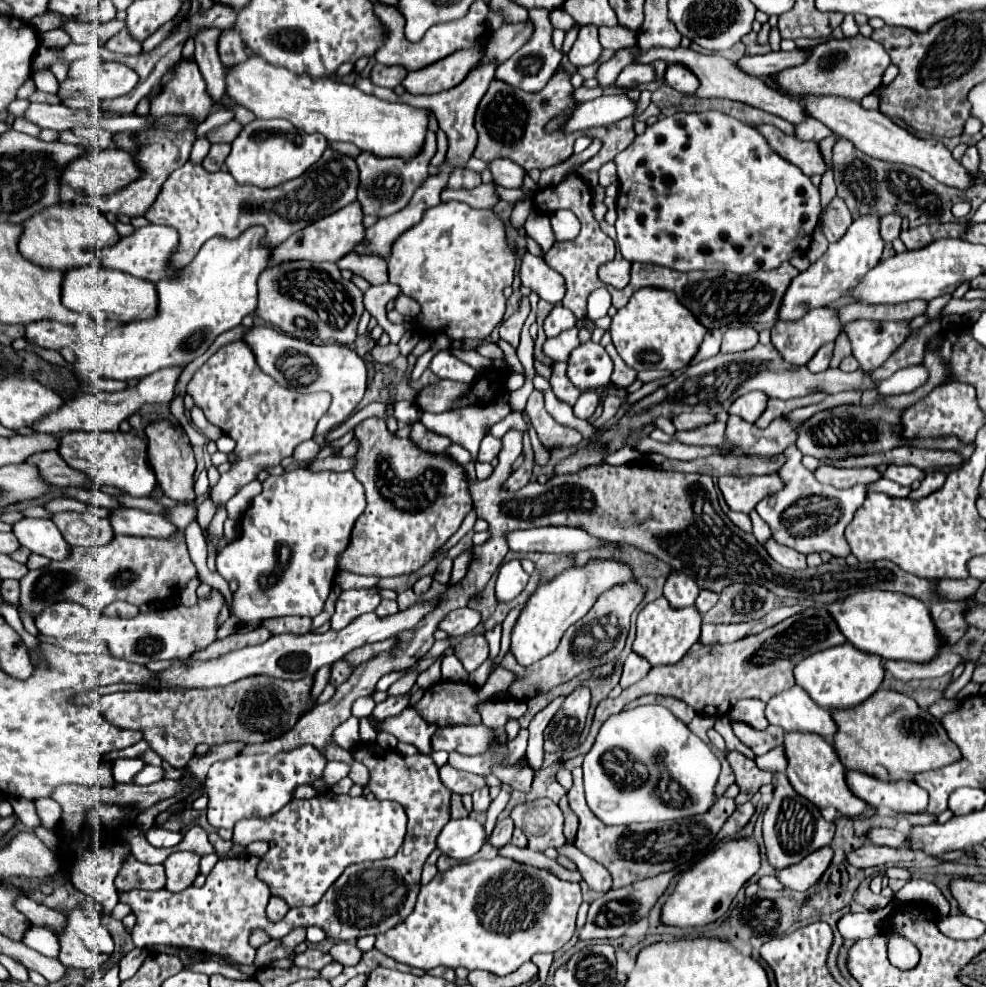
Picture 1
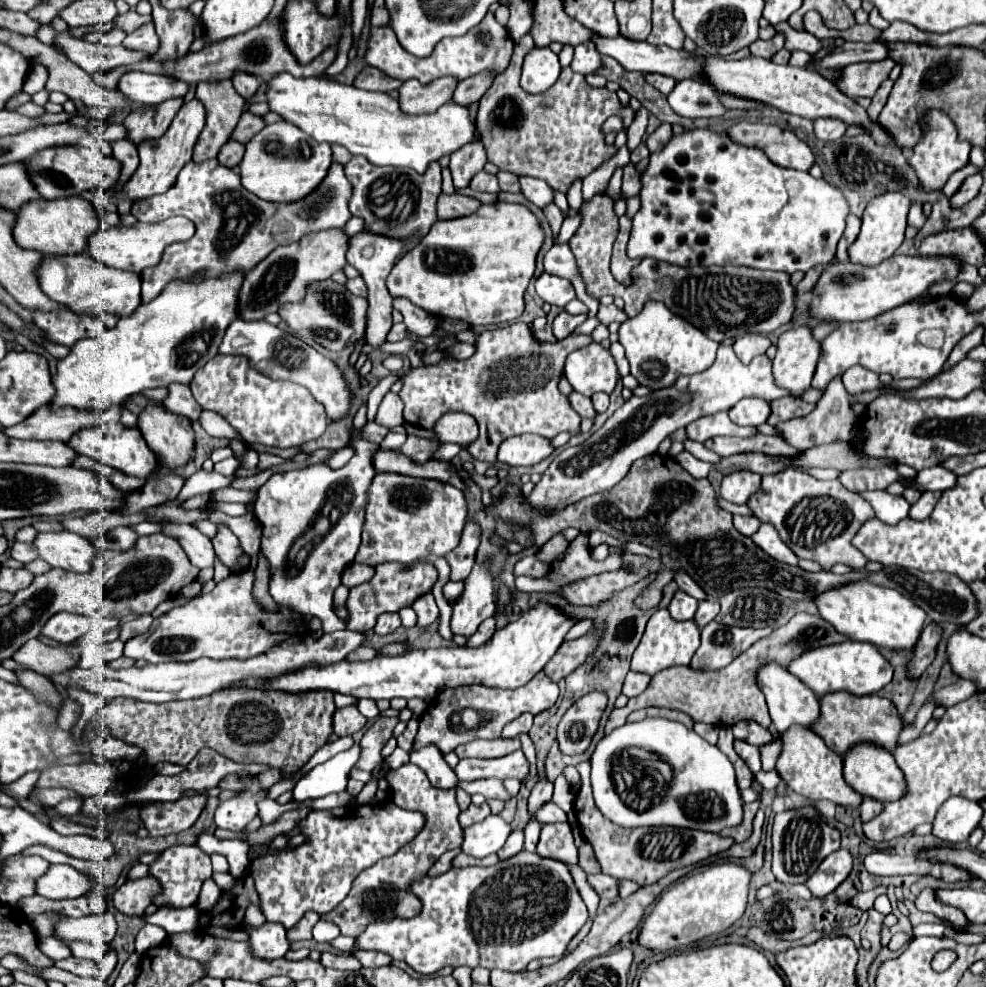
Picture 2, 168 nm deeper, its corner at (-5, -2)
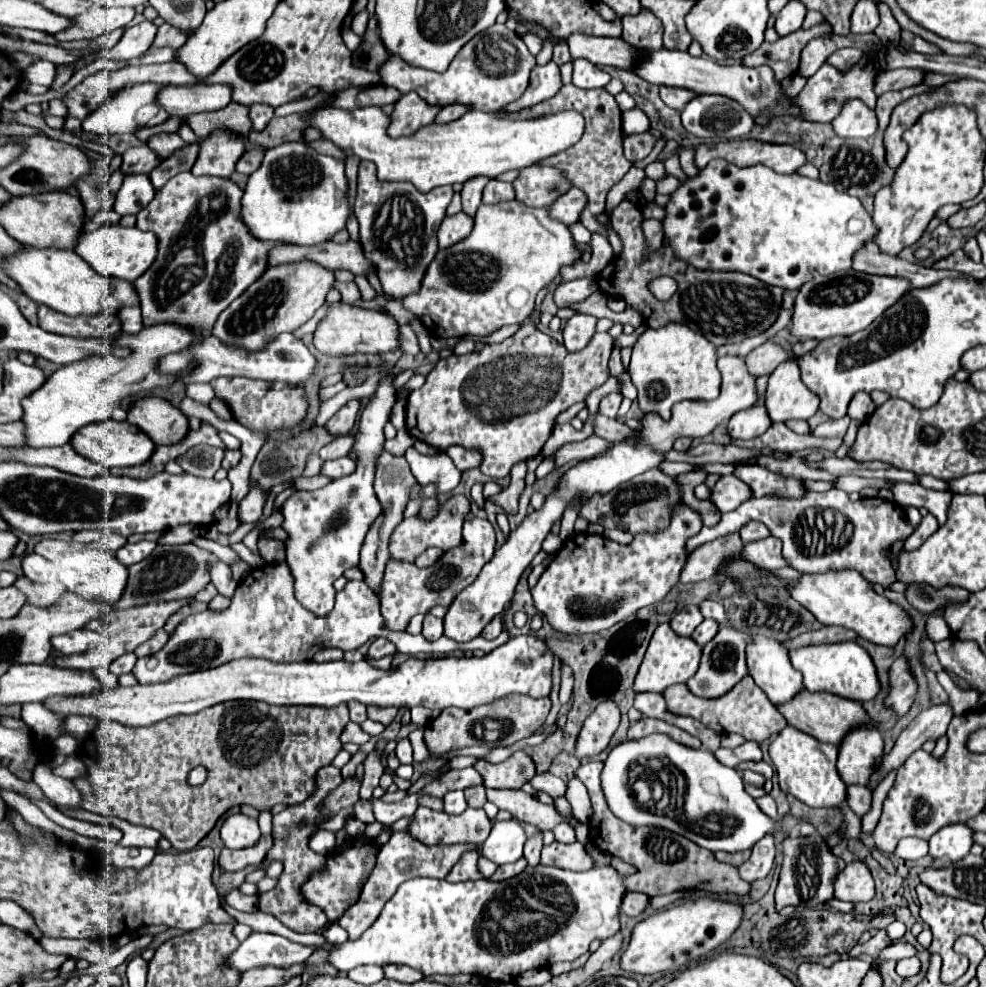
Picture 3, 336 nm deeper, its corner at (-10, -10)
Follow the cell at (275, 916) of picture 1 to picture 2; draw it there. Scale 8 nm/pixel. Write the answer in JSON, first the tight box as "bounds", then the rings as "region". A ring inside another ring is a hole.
{"bounds":[244,923,290,961],"region":[[[264,923],[262,927],[244,925],[244,931],[248,933],[250,953],[256,959],[266,959],[266,961],[280,959],[290,949],[290,941],[282,925],[274,925],[274,923]]]}

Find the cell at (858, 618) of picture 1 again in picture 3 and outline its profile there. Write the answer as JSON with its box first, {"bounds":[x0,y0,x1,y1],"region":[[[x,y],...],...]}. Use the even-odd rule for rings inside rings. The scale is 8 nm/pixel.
{"bounds":[789,569,915,647],"region":[[[851,569],[837,573],[827,571],[827,573],[803,575],[799,581],[795,581],[795,585],[789,587],[789,593],[805,609],[809,609],[819,623],[853,629],[861,639],[867,639],[875,645],[895,647],[899,639],[907,637],[915,627],[911,615],[899,603],[893,603],[887,597],[875,593],[871,583],[859,577],[859,573]]]}

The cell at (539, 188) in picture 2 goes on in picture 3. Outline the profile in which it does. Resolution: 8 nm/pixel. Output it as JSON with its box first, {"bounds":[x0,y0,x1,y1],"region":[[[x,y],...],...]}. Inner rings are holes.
{"bounds":[549,187,585,225],"region":[[[573,187],[567,193],[563,193],[563,197],[555,199],[551,203],[549,213],[551,213],[551,217],[559,219],[561,223],[569,225],[573,221],[579,221],[579,215],[581,215],[583,207],[585,207],[585,195],[583,195],[581,189]]]}

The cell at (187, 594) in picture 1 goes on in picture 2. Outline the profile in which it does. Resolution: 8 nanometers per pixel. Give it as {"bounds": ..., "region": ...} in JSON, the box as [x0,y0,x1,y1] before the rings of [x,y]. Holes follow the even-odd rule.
{"bounds":[162,523,214,569],"region":[[[172,523],[172,525],[162,525],[164,527],[164,533],[174,537],[182,549],[186,551],[186,555],[190,557],[190,561],[198,567],[198,569],[204,569],[204,567],[214,567],[214,547],[212,547],[212,541],[210,537],[206,537],[204,533],[200,533],[196,527],[192,525],[178,525],[178,523]]]}

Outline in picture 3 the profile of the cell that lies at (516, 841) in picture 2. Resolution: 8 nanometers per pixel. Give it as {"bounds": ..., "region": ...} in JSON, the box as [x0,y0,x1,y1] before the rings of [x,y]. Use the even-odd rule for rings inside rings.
{"bounds":[491,857,527,881],"region":[[[521,857],[521,859],[519,859],[519,861],[515,861],[515,863],[501,865],[501,867],[493,873],[491,881],[505,881],[505,879],[511,879],[511,877],[519,875],[525,867],[527,867],[527,859],[525,859],[525,857]]]}

